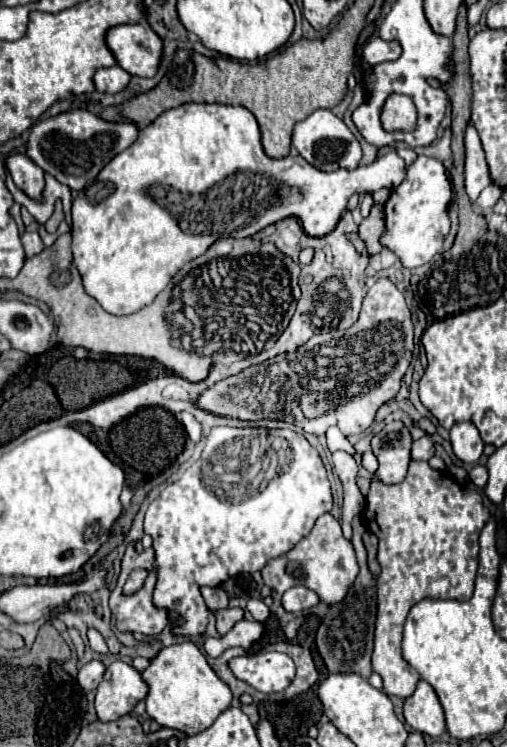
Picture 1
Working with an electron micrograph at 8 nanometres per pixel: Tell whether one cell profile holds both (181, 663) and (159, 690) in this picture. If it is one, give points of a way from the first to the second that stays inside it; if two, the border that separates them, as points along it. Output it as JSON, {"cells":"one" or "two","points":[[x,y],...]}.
{"cells":"one","points":[[168,674]]}

